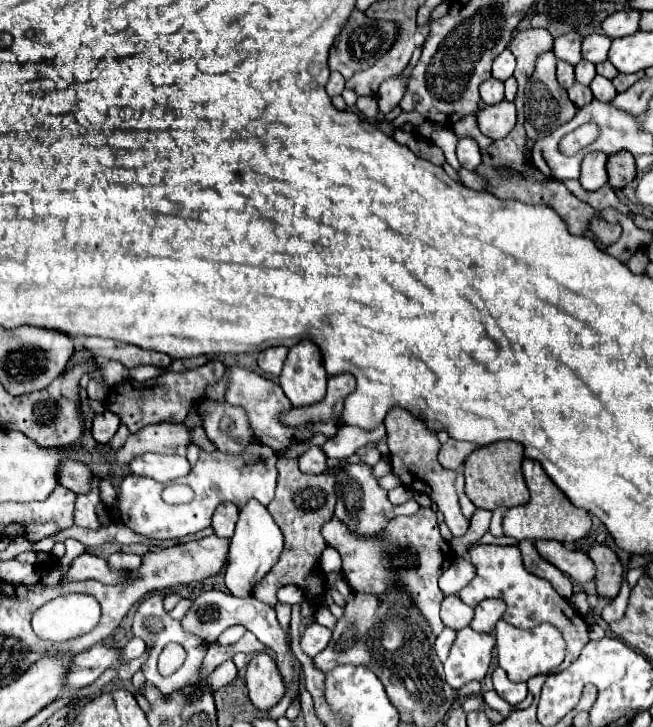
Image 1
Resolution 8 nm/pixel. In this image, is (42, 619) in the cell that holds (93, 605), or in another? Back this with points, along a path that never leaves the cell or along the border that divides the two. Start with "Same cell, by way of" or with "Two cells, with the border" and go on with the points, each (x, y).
Same cell, by way of (67, 617)

